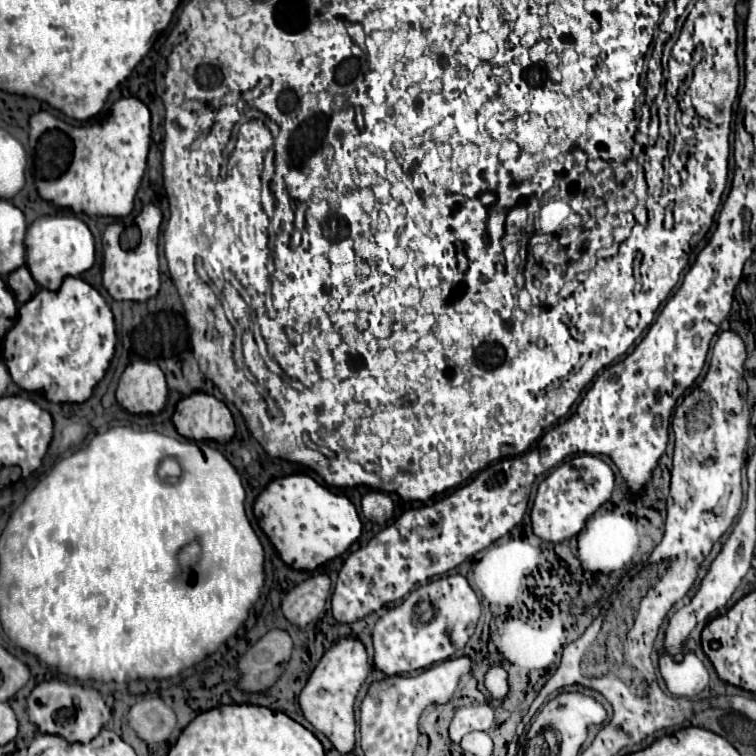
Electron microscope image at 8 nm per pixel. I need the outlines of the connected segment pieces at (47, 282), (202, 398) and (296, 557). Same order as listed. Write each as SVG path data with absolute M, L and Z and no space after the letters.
M39 216L25 236L27 268L41 288L57 290L67 276L79 276L95 262L95 240L91 230L77 216Z
M195 392L177 404L173 424L183 438L195 442L213 440L227 444L235 436L235 422L229 408L203 392Z
M291 474L269 482L255 500L255 518L279 558L295 570L315 570L317 566L341 556L361 536L357 508L347 496L337 496L311 476Z

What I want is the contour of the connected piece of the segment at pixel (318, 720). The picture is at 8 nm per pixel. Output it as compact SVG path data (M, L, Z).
M357 636L339 638L325 650L319 664L311 672L305 688L299 694L299 706L303 716L319 732L323 732L341 754L351 752L355 744L353 704L361 684L367 678L367 672L369 672L369 662L367 662L367 652L363 642Z

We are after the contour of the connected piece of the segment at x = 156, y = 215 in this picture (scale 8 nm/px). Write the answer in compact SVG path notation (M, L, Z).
M147 204L141 214L135 218L135 224L139 226L139 242L125 246L121 244L121 236L125 232L123 222L109 224L103 232L103 286L115 300L135 300L145 302L153 298L159 290L159 262L157 262L157 250L159 250L159 228L161 228L161 210L155 204Z

